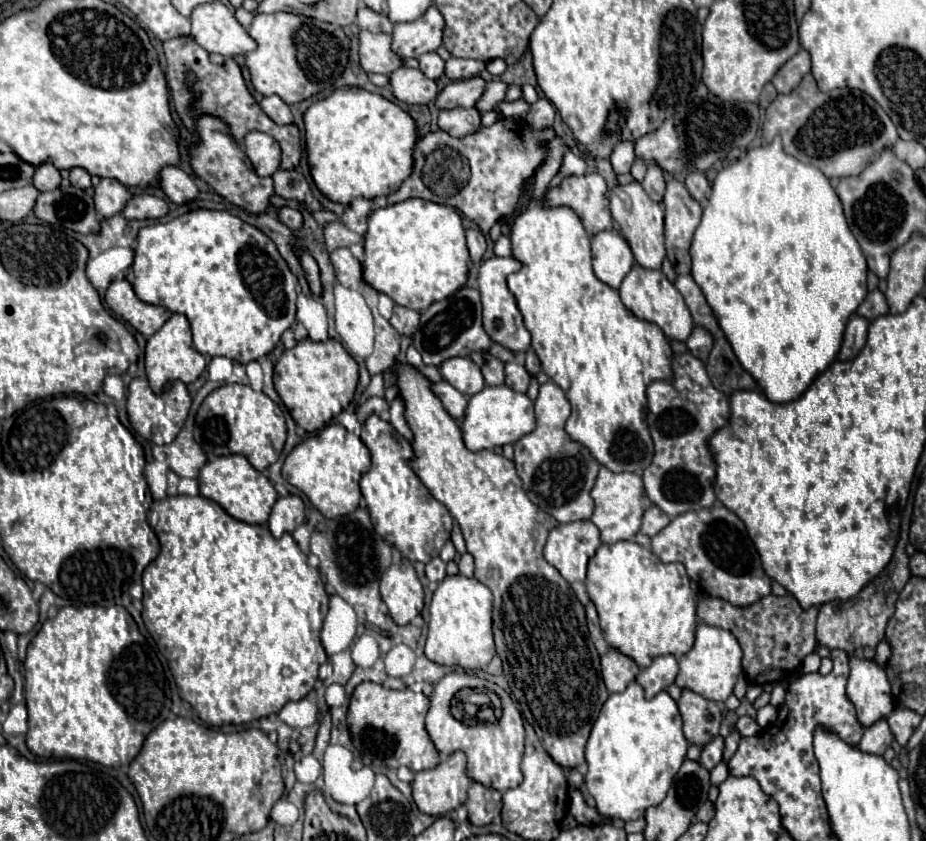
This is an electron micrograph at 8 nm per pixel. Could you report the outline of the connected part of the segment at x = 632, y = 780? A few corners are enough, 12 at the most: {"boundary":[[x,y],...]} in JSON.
{"boundary":[[632,681],[584,749],[598,813],[640,819],[686,757],[678,705]]}

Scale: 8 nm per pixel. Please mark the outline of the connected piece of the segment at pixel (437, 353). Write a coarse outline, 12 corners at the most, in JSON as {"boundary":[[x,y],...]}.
{"boundary":[[480,293],[432,303],[414,333],[426,365],[492,345]]}

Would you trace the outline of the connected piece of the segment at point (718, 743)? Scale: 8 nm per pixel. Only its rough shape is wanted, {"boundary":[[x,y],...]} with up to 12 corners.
{"boundary":[[724,737],[704,745],[700,763],[708,771],[722,761]]}

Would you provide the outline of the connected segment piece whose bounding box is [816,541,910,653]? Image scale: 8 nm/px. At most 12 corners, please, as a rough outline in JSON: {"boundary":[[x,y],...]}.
{"boundary":[[906,541],[846,603],[820,605],[818,643],[876,647],[910,579]]}

